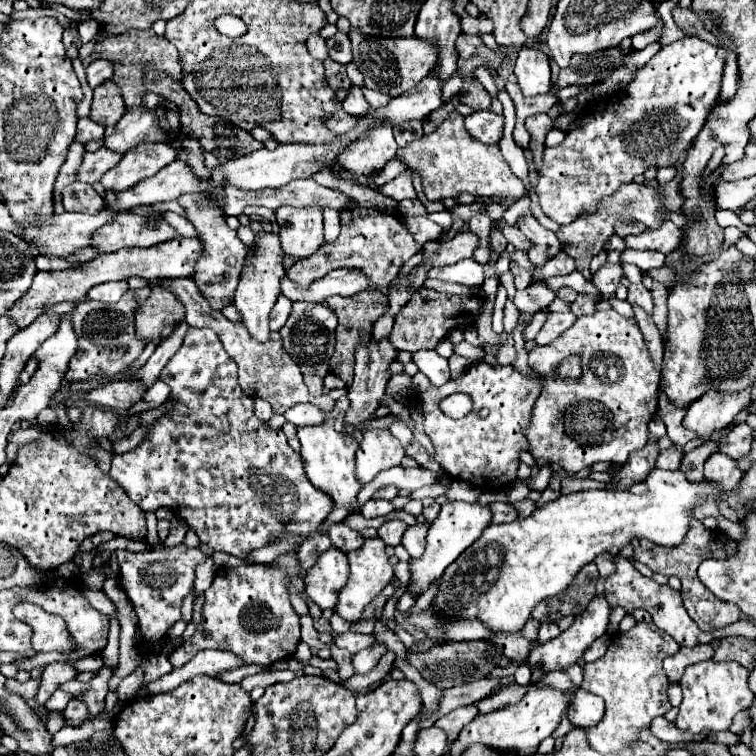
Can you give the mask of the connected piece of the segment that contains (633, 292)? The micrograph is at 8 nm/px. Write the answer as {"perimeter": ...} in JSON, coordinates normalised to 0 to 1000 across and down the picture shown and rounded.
{"perimeter":[[[845,374],[845,377],[832,377],[832,390],[829,390],[832,401],[843,401],[845,406],[851,406],[856,414],[864,411],[864,398],[861,398],[861,388],[858,382]]]}

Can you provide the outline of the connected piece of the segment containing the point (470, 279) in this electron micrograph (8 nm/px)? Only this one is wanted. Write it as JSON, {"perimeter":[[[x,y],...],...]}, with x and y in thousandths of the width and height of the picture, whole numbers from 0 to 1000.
{"perimeter":[[[612,343],[602,351],[573,353],[565,361],[565,369],[583,369],[597,374],[610,374],[618,380],[634,380],[639,374],[639,353],[626,343]]]}

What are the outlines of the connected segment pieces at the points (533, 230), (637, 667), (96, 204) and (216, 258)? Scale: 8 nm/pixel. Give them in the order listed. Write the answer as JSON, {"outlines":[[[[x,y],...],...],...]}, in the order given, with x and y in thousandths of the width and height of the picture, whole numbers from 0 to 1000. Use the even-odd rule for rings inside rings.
{"outlines":[[[[697,279],[694,284],[689,284],[684,290],[684,300],[697,311],[697,316],[708,324],[708,329],[702,329],[700,343],[708,348],[708,351],[718,351],[724,343],[734,340],[742,329],[742,321],[737,316],[737,311],[726,303],[721,303],[702,279]]],[[[843,824],[832,835],[819,835],[806,851],[803,864],[784,874],[774,877],[771,882],[771,903],[769,909],[779,917],[798,922],[800,927],[800,948],[792,959],[774,964],[779,985],[803,999],[803,996],[821,996],[827,988],[843,983],[845,968],[860,962],[862,952],[878,947],[888,930],[882,925],[882,896],[877,890],[874,874],[882,866],[890,866],[898,853],[866,829],[866,824]],[[877,861],[877,866],[874,866]]],[[[99,239],[83,250],[83,274],[97,282],[131,282],[136,276],[136,261],[118,245]]],[[[284,250],[284,255],[255,255],[255,258],[237,261],[239,274],[245,274],[247,279],[247,290],[258,298],[258,303],[263,306],[263,316],[269,319],[269,327],[274,329],[274,340],[266,340],[263,351],[258,353],[255,372],[263,377],[263,385],[269,388],[269,393],[274,393],[282,409],[295,409],[298,403],[308,398],[308,388],[311,388],[311,380],[313,380],[313,372],[324,348],[324,337],[327,337],[327,327],[316,319],[313,308],[300,300],[295,282],[290,282],[284,271],[269,271],[269,276],[263,276],[261,271],[263,263],[274,258],[290,261],[290,255],[295,255],[295,250]]]]}

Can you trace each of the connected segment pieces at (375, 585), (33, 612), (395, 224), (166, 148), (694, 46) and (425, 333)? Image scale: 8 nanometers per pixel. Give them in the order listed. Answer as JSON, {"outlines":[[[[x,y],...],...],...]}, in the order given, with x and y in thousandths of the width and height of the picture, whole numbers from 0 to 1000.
{"outlines":[[[[501,710],[483,713],[480,724],[459,731],[459,739],[462,739],[464,758],[462,758],[459,774],[448,782],[448,798],[443,803],[443,811],[451,813],[456,821],[467,824],[467,821],[475,821],[480,816],[483,803],[516,771],[521,763],[521,757],[509,730],[509,718]]],[[[41,798],[20,800],[20,816],[44,829],[44,853],[46,861],[89,861],[94,858],[94,845],[81,816],[70,816],[62,808]]],[[[470,274],[470,276],[456,276],[451,279],[451,308],[440,321],[427,321],[419,335],[411,340],[390,348],[380,364],[388,372],[396,372],[396,377],[409,377],[411,372],[430,366],[435,358],[462,353],[472,356],[485,369],[501,380],[515,380],[517,372],[525,366],[528,353],[554,335],[560,329],[557,321],[549,319],[546,308],[536,298],[536,292],[525,282],[509,282],[499,279],[491,274]]],[[[184,189],[179,197],[168,200],[157,218],[144,224],[134,242],[139,250],[157,253],[210,229],[218,218],[231,213],[231,197],[218,189]]],[[[903,49],[901,54],[874,62],[872,70],[864,73],[861,81],[843,94],[845,120],[840,99],[840,104],[829,112],[824,126],[803,131],[800,144],[782,139],[774,147],[774,163],[763,173],[753,173],[742,192],[721,197],[718,218],[713,224],[713,242],[708,247],[718,282],[739,298],[750,298],[761,292],[769,282],[787,279],[790,269],[798,261],[811,258],[821,245],[835,242],[837,234],[848,231],[856,221],[890,221],[893,216],[898,216],[903,200],[925,179],[938,149],[948,136],[959,75],[962,67],[956,60],[943,60],[925,49]]],[[[554,382],[538,403],[525,414],[522,430],[517,438],[517,454],[525,462],[554,464],[554,462],[575,462],[599,435],[623,433],[636,422],[642,396],[626,390],[583,390],[573,382]]]]}

